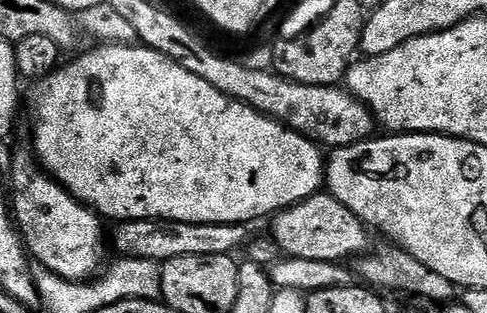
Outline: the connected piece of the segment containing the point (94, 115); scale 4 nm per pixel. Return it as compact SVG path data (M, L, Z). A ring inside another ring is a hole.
M110 43L94 45L75 63L59 66L51 75L39 79L33 84L34 92L30 95L30 115L34 118L33 154L39 164L64 190L74 198L85 203L87 207L98 212L103 220L125 221L127 219L167 219L168 221L184 221L185 223L245 223L253 224L253 219L273 217L286 207L296 205L308 197L319 194L323 190L326 178L324 151L314 140L304 137L299 131L285 127L277 119L269 115L261 115L246 103L229 99L220 93L208 81L196 77L196 73L188 73L176 61L164 57L159 51L145 45L127 45Z

